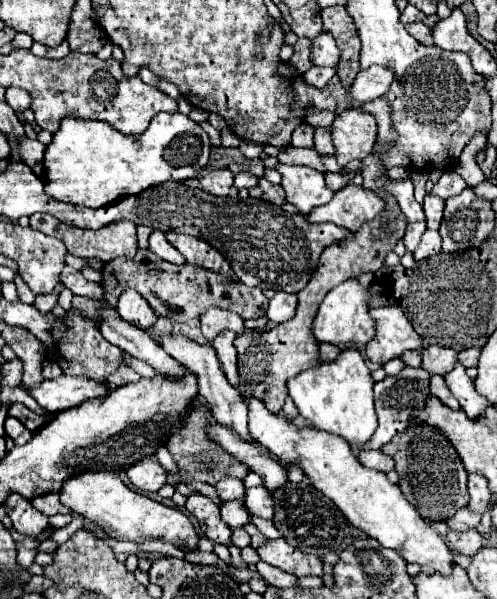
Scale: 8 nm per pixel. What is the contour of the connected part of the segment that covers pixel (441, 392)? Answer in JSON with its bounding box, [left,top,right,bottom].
[430,375,460,411]

